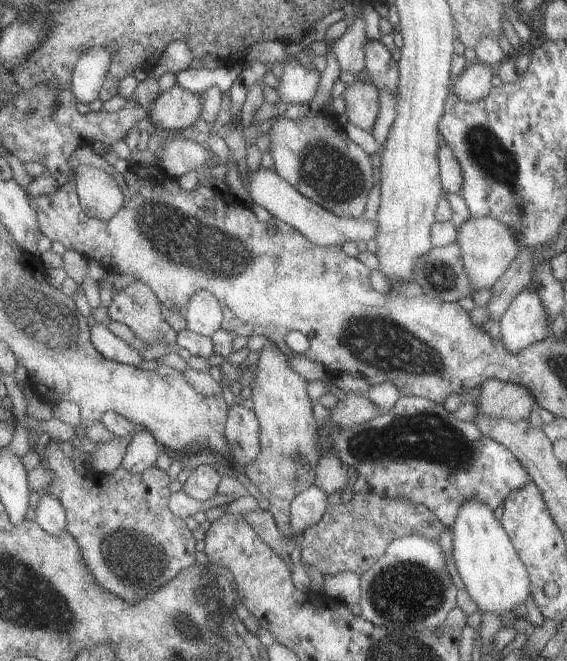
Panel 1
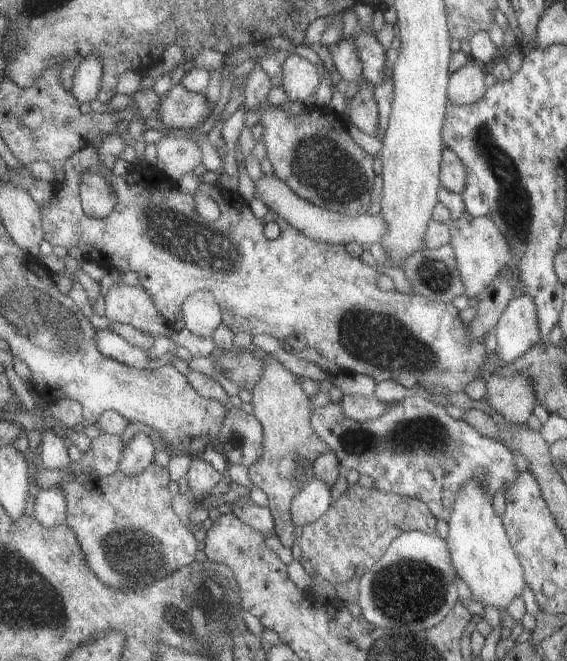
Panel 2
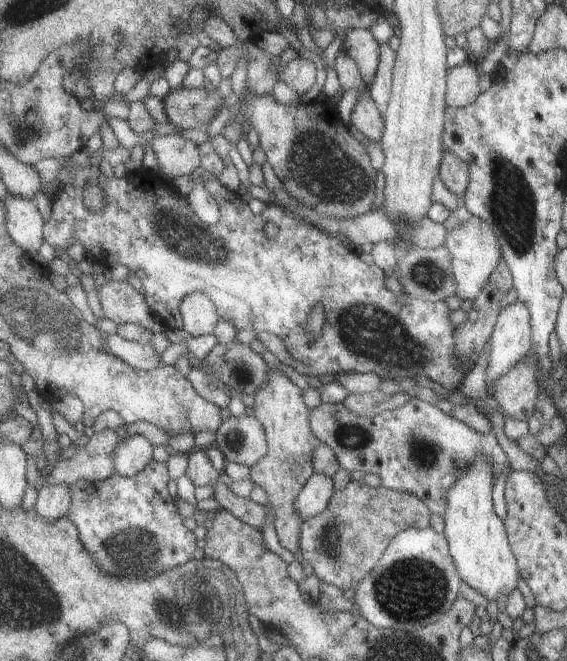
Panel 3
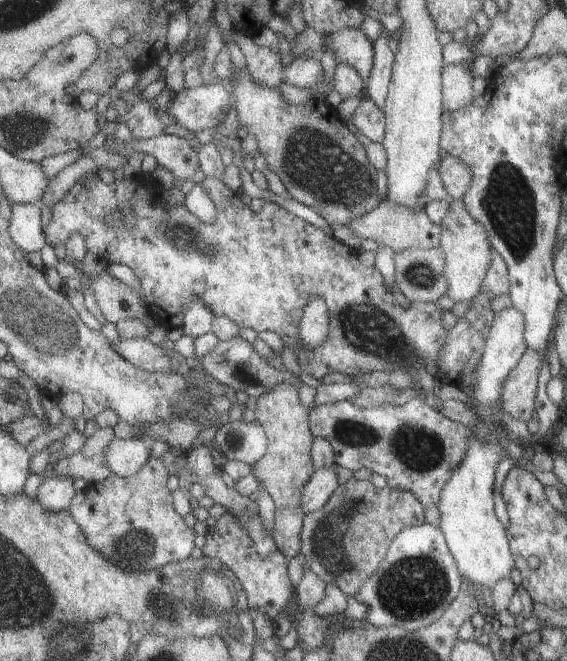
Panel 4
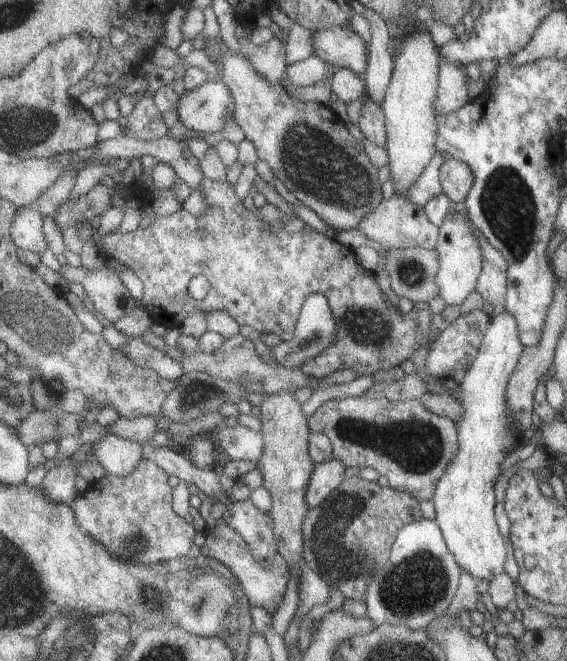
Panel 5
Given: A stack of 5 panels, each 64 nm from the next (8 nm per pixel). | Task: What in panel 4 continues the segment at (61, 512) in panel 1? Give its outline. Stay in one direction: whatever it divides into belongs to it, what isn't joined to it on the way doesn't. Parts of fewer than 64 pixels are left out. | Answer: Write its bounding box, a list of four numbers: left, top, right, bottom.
[38,471,78,512]

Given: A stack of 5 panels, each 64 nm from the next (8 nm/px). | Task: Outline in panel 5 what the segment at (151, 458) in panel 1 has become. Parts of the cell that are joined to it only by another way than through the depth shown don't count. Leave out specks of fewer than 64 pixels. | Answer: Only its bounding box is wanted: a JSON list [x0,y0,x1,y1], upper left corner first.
[93,433,143,476]

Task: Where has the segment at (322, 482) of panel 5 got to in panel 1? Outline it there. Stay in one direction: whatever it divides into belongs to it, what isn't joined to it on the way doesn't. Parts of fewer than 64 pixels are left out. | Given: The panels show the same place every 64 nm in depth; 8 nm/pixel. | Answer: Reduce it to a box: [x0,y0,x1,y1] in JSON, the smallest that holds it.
[291,484,328,538]

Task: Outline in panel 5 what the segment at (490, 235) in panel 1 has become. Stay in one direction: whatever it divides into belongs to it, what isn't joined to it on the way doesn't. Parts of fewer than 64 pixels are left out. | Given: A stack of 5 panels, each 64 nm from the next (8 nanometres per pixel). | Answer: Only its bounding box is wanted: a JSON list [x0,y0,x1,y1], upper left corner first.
[433,214,482,305]

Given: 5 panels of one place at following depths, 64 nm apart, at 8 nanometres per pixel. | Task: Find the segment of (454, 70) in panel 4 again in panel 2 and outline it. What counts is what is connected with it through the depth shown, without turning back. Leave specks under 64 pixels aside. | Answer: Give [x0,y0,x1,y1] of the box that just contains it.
[446,59,487,106]

